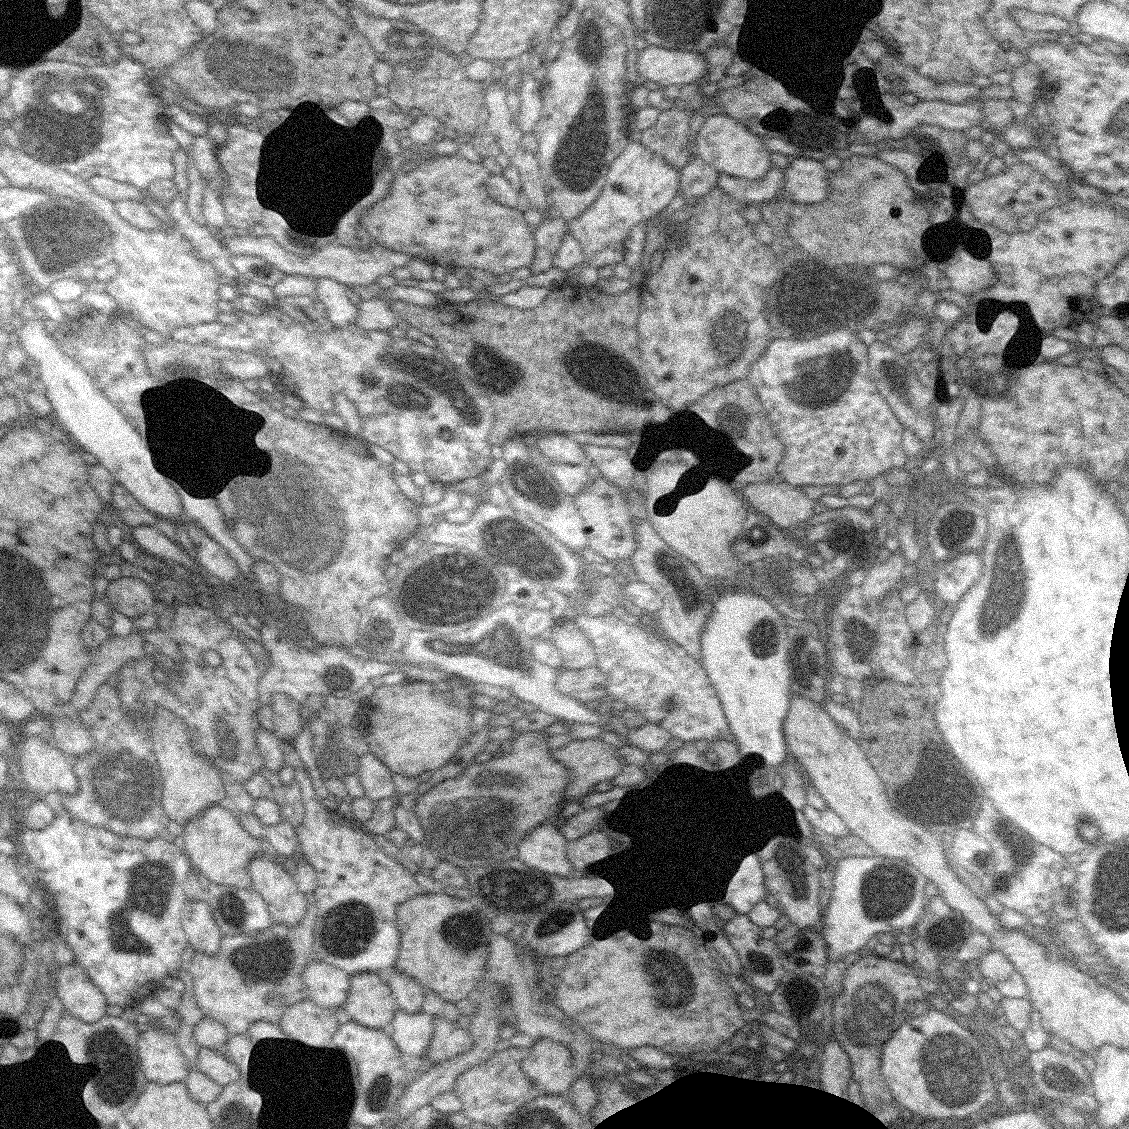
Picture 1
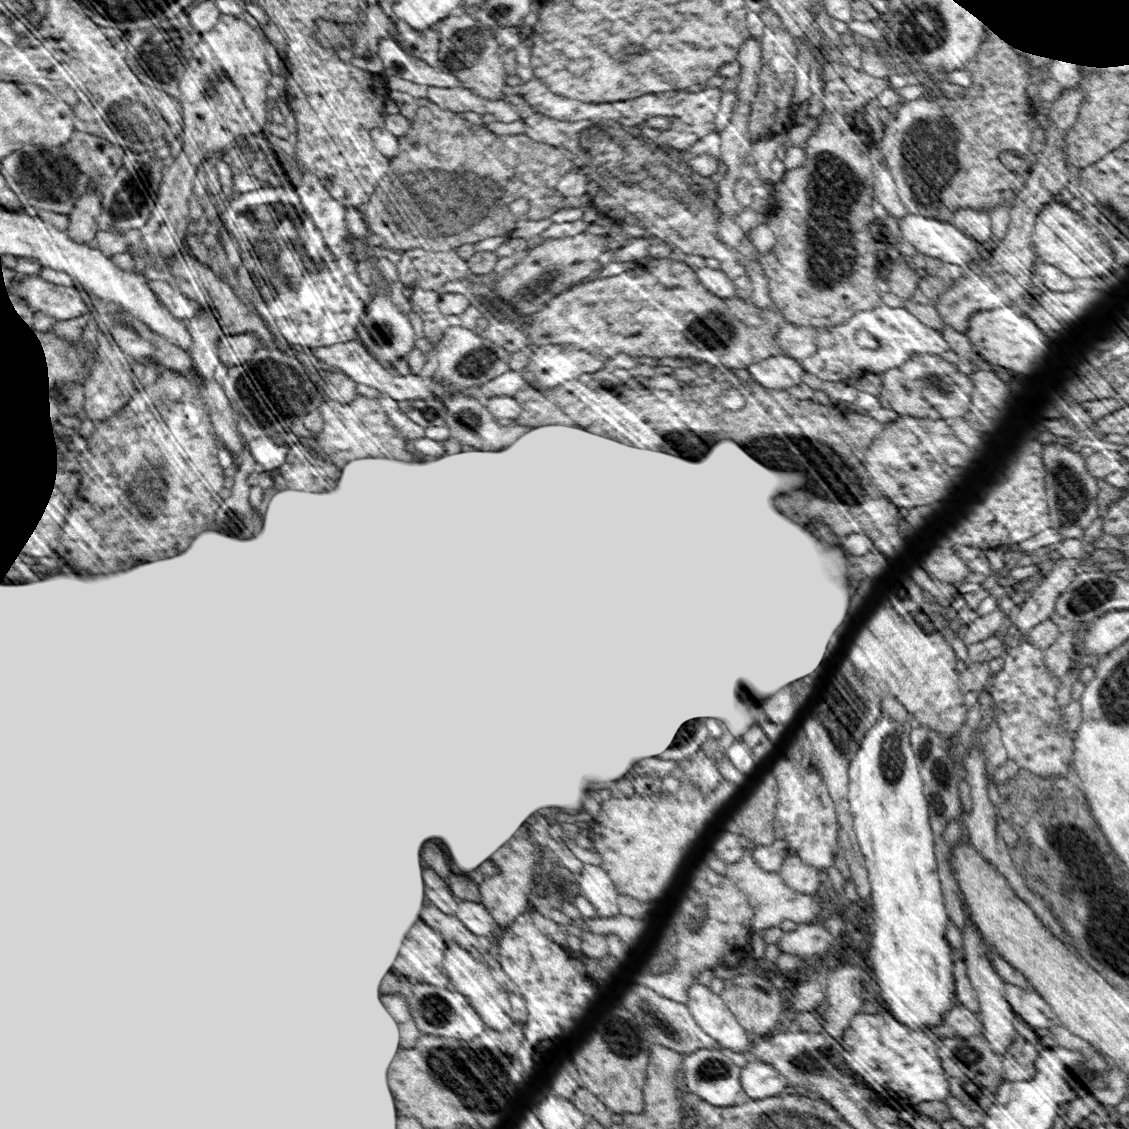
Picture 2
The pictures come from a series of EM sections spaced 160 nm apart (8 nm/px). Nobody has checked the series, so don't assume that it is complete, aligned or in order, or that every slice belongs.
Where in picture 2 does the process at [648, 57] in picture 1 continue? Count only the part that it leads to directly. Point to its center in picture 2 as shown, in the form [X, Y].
[935, 238]

